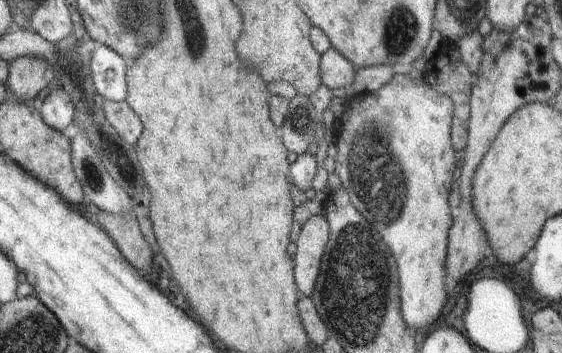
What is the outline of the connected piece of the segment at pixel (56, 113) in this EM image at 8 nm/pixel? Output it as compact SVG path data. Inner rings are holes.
M61 86L52 89L44 101L37 104L40 115L43 116L44 123L60 131L68 133L71 129L74 117L75 107L70 99L70 95L62 89Z

